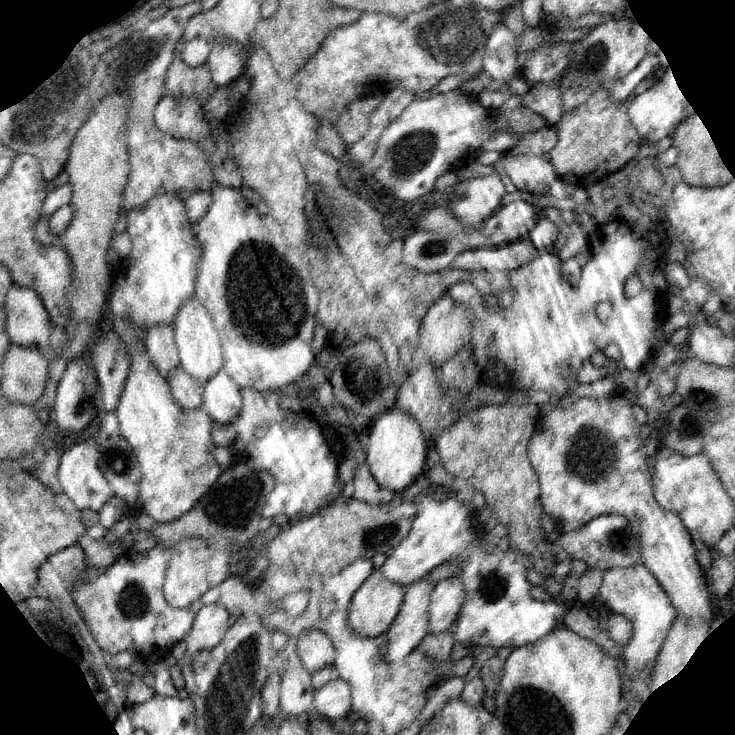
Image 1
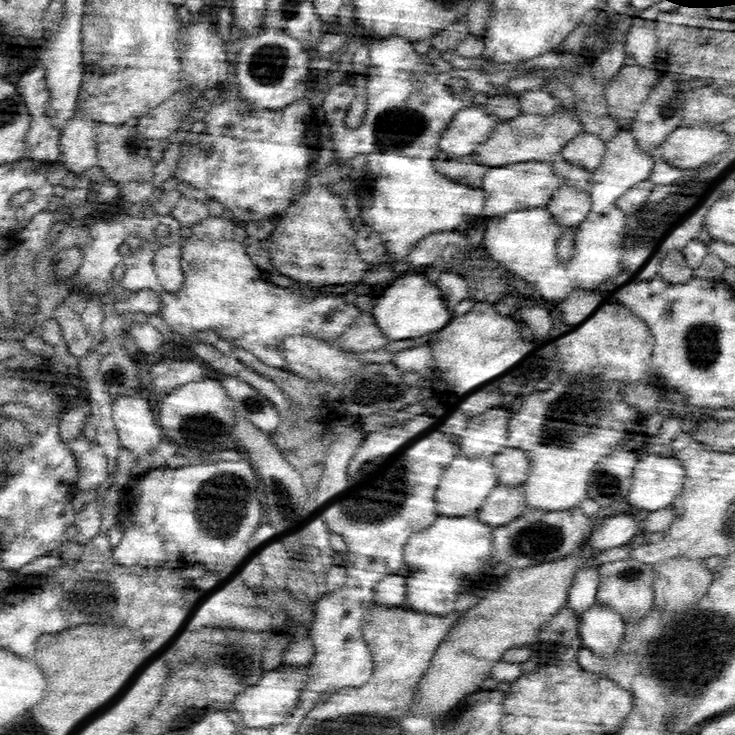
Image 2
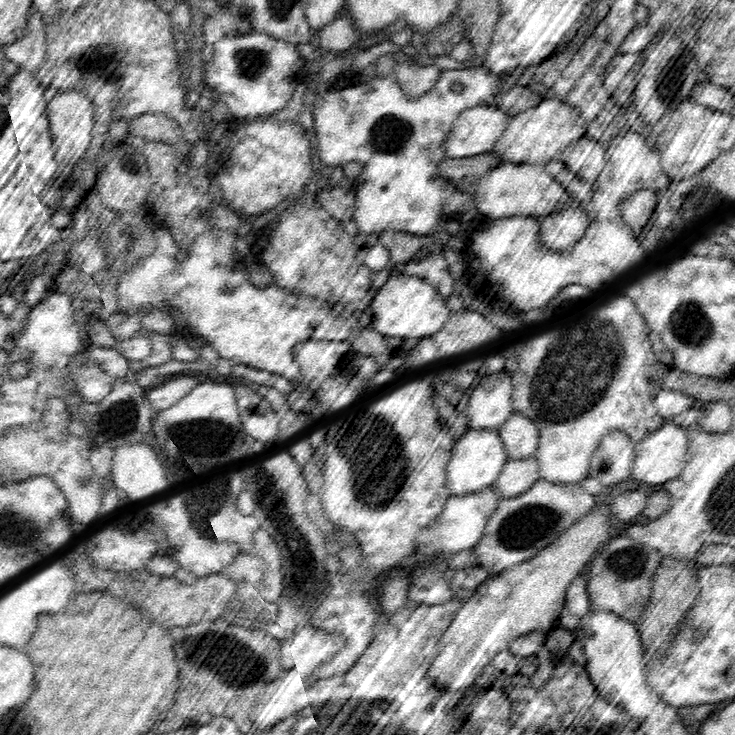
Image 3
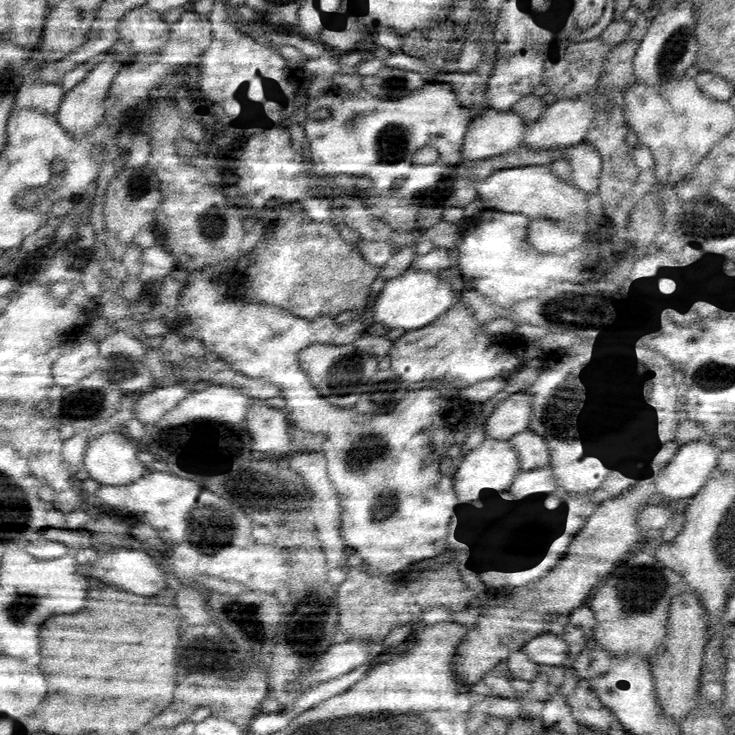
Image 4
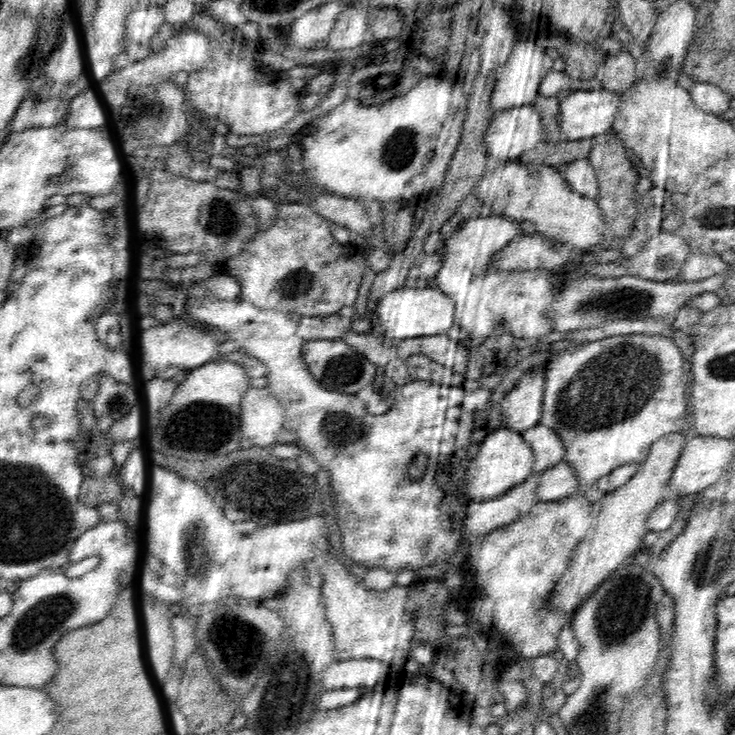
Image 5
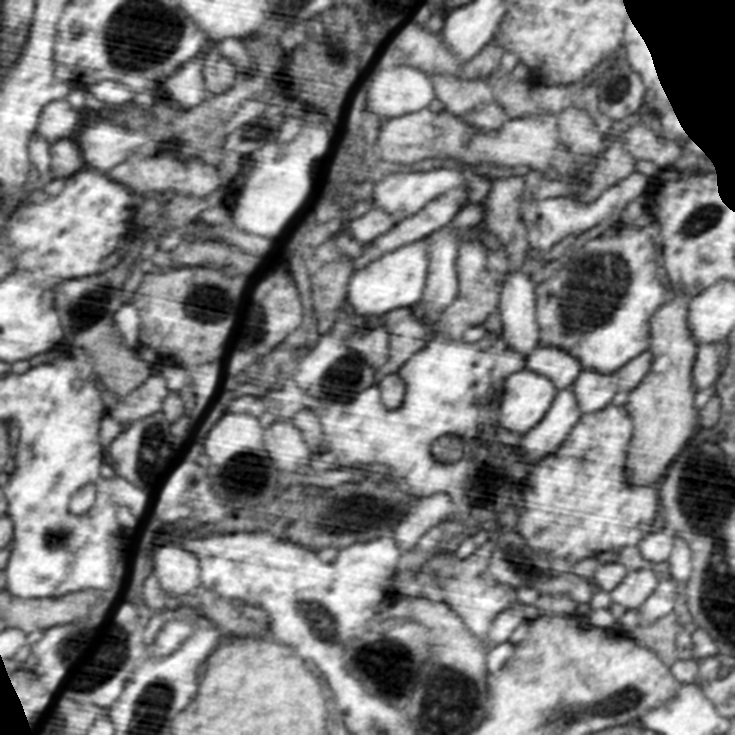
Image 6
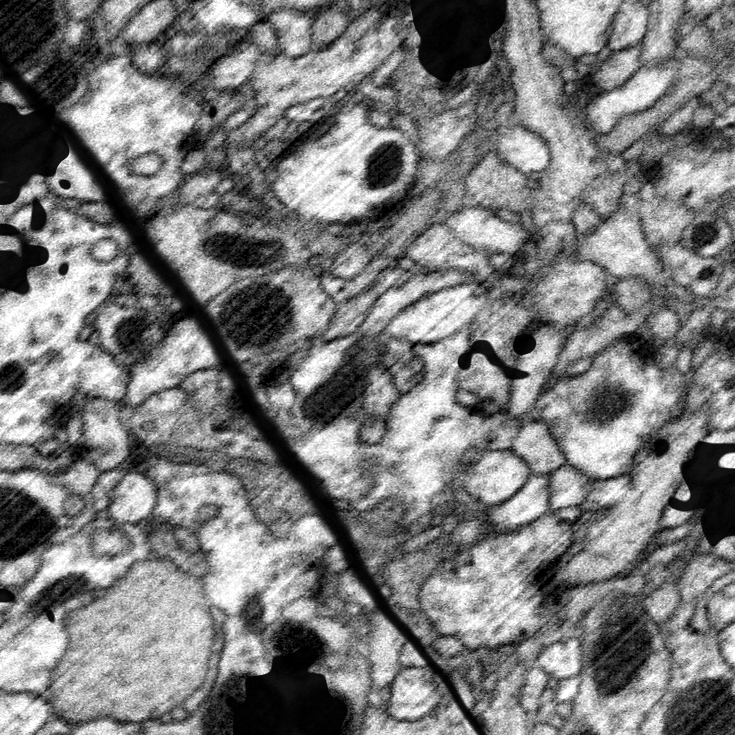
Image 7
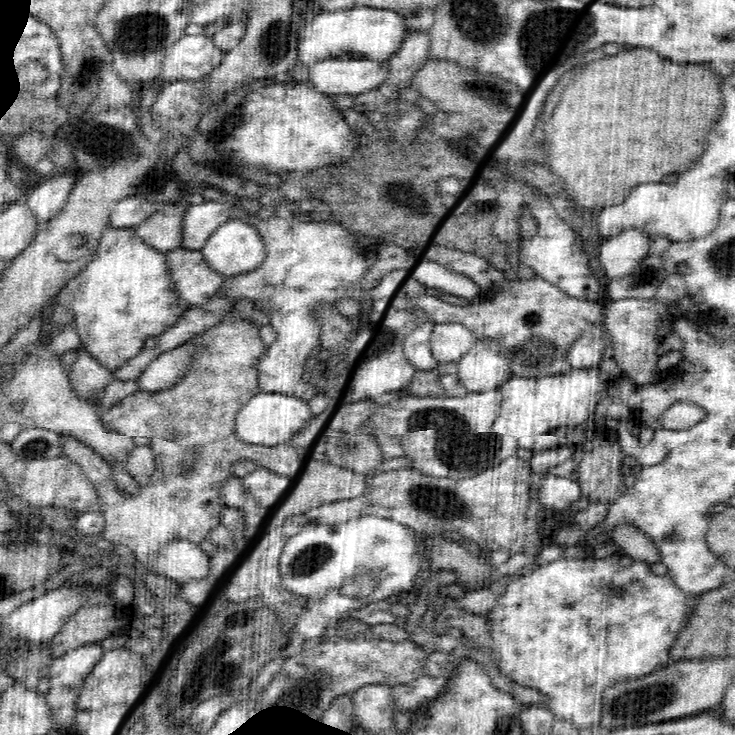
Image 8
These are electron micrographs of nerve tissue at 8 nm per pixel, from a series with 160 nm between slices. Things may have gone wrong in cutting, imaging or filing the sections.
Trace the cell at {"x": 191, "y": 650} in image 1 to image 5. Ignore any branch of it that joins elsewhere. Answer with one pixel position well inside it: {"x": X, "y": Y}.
{"x": 661, "y": 261}

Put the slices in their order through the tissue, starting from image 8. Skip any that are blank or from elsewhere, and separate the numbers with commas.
8, 7, 6, 5, 4, 3, 2, 1

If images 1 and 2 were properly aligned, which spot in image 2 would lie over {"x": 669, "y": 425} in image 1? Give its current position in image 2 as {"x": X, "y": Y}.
{"x": 166, "y": 127}

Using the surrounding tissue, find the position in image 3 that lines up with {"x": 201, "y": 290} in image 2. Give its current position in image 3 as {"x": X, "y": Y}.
{"x": 205, "y": 298}

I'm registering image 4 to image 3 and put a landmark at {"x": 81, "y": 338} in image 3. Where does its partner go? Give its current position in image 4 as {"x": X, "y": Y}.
{"x": 65, "y": 318}

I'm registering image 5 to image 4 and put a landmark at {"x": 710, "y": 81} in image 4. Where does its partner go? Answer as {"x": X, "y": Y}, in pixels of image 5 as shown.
{"x": 702, "y": 95}

